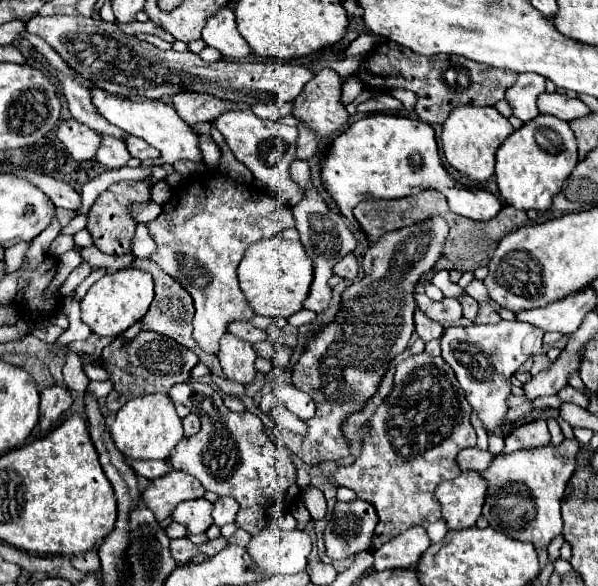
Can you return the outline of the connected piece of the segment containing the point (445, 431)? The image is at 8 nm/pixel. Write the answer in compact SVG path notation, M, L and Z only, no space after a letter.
M419 353L397 365L391 395L377 409L373 421L363 431L363 453L357 457L353 465L339 467L331 477L337 485L353 489L357 499L369 501L375 507L379 515L379 525L375 527L371 551L379 549L389 539L405 533L411 525L427 529L431 523L441 519L441 507L433 499L433 491L441 481L451 481L461 473L455 461L457 453L465 447L477 445L477 435L471 427L469 415L471 405L467 403L453 369L441 357L433 359L427 353Z

